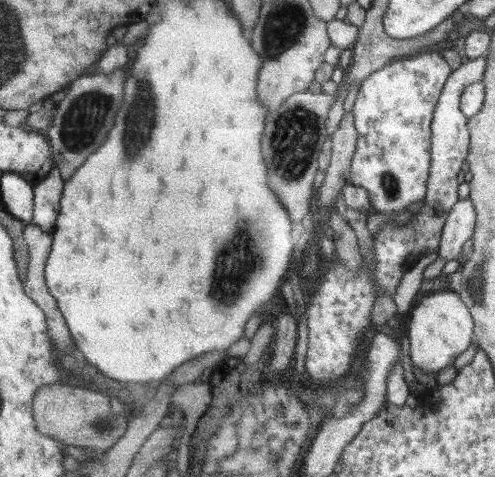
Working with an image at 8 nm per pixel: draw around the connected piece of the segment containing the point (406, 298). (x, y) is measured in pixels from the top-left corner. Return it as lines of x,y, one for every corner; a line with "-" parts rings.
435,251
425,252
425,257
419,257
414,265
405,271
405,277
401,277
401,285
397,285
397,293
392,299
397,309
396,317
401,317
403,313
410,310
411,300
416,297
423,280
422,272
437,256

